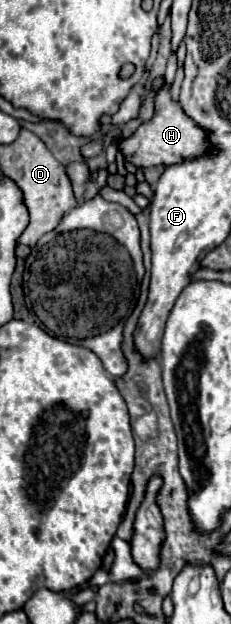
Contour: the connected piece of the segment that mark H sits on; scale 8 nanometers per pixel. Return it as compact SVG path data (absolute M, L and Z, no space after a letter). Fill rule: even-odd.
M168 88L160 90L152 118L142 122L132 136L118 140L118 150L122 152L122 156L138 168L140 166L148 168L148 166L156 166L156 164L170 166L184 158L194 158L194 156L202 154L206 148L208 148L208 142L206 142L204 132L196 126L196 122L192 122L192 118L188 118L184 114L184 110L178 104L174 104L170 100Z

